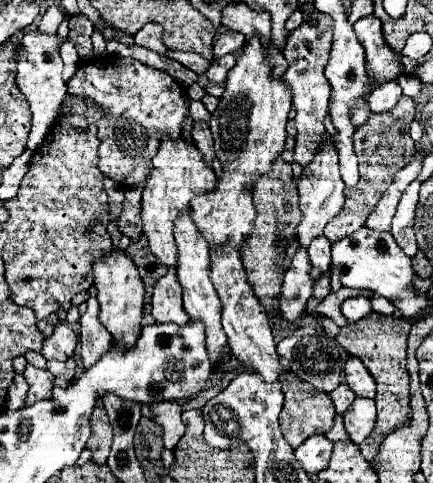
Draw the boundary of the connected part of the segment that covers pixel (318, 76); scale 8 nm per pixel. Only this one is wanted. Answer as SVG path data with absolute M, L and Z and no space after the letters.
M312 2L306 4L304 12L310 12L310 20L288 36L284 46L284 58L288 60L288 70L282 76L282 84L290 90L292 106L296 110L294 122L298 134L295 136L293 157L302 167L313 160L318 144L322 142L324 136L324 118L328 116L328 100L330 100L330 84L324 76L324 68L332 44L332 16L316 12Z

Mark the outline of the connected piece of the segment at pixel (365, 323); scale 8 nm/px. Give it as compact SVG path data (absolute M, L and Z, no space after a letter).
M370 312L368 316L360 318L358 322L348 322L344 328L340 328L336 340L342 344L344 350L348 350L352 356L360 358L370 374L376 380L378 392L376 392L376 408L378 408L378 420L370 434L370 438L360 444L362 456L372 462L376 458L376 452L380 450L380 444L384 442L384 436L392 432L398 426L406 426L412 414L410 408L410 376L406 370L406 348L408 348L408 332L412 328L414 320L406 318L394 318L384 316L378 312Z

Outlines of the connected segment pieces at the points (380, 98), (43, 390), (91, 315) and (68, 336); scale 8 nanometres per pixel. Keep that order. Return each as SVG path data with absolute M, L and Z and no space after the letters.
M390 80L382 86L378 86L370 96L368 96L368 104L370 104L370 110L372 112L386 112L390 110L392 106L396 106L396 102L400 100L402 96L402 88L398 84L398 80Z
M32 364L26 366L24 370L24 378L30 386L28 390L28 398L26 398L26 404L34 404L38 400L44 400L44 398L52 398L52 384L54 384L54 376L46 370L46 368L36 368Z
M96 296L88 298L88 310L80 318L80 326L82 326L80 328L82 362L84 362L84 366L90 366L108 350L108 346L112 342L110 332L98 320L98 300L96 300Z
M60 322L54 328L54 334L44 340L44 348L42 348L40 354L46 360L62 360L62 362L66 362L68 358L74 356L76 344L78 344L78 338L76 338L74 330L68 324Z

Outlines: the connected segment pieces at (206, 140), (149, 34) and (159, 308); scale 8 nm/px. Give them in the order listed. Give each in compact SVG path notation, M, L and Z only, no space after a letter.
M194 122L194 130L192 130L192 136L194 136L194 144L196 148L202 152L202 160L210 166L216 158L214 154L214 140L212 140L212 134L210 134L210 128L206 122Z
M150 22L134 36L134 42L144 46L144 48L148 48L148 50L158 52L160 56L166 56L168 54L168 46L164 44L162 38L164 38L164 28L160 28L160 24L156 24L156 22Z
M168 270L154 286L152 296L152 316L160 322L174 322L174 324L188 324L190 318L182 308L182 288L176 278L176 270Z

